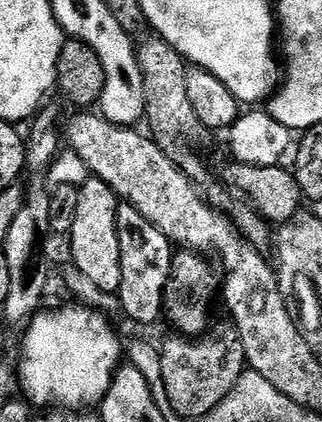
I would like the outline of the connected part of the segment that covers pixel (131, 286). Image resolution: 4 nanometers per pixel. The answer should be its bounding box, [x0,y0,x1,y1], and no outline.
[116,203,174,325]

